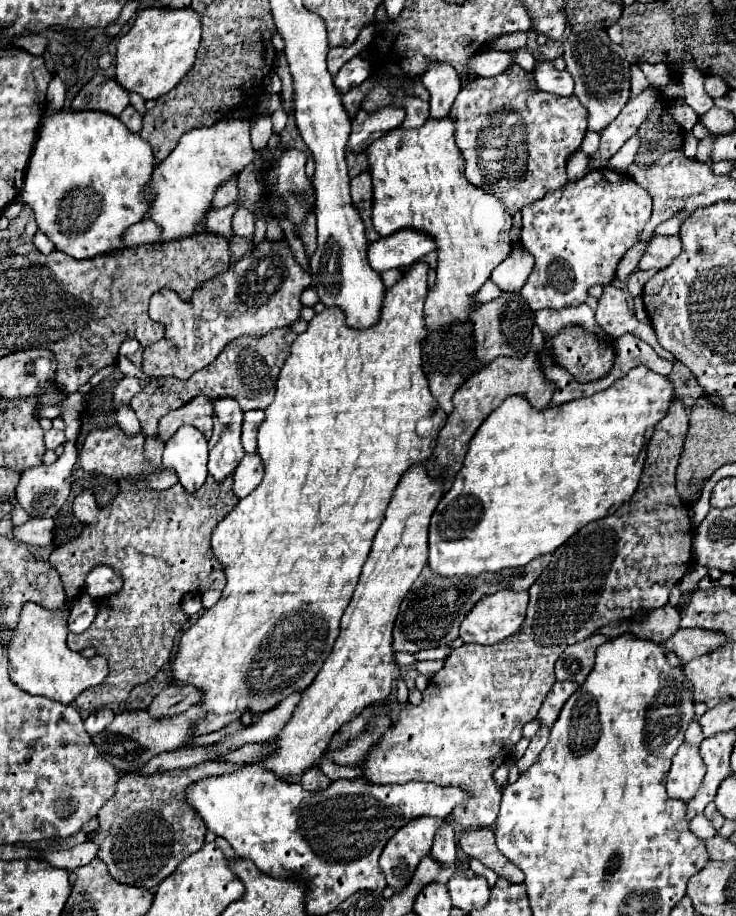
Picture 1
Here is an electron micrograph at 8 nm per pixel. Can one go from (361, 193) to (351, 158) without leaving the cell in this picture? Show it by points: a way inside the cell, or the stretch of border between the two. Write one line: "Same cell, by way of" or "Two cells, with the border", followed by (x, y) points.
Two cells, with the border (351, 178), (356, 177), (356, 175), (360, 175), (361, 172), (369, 170)

